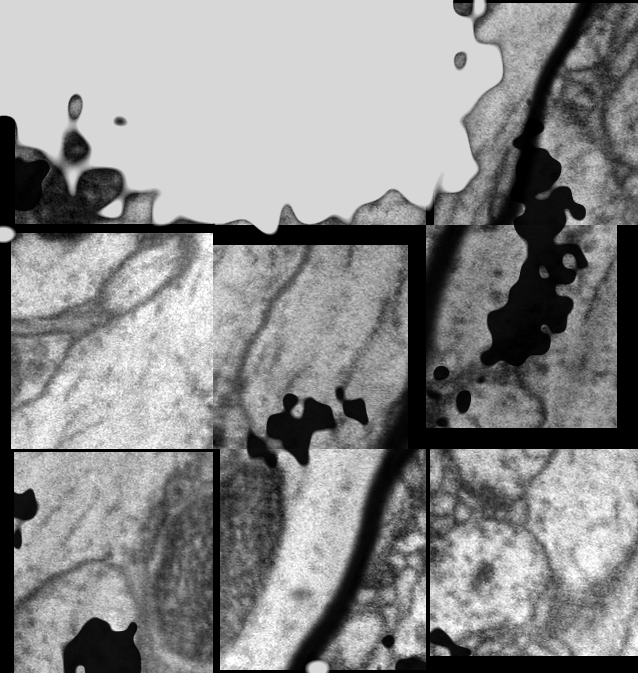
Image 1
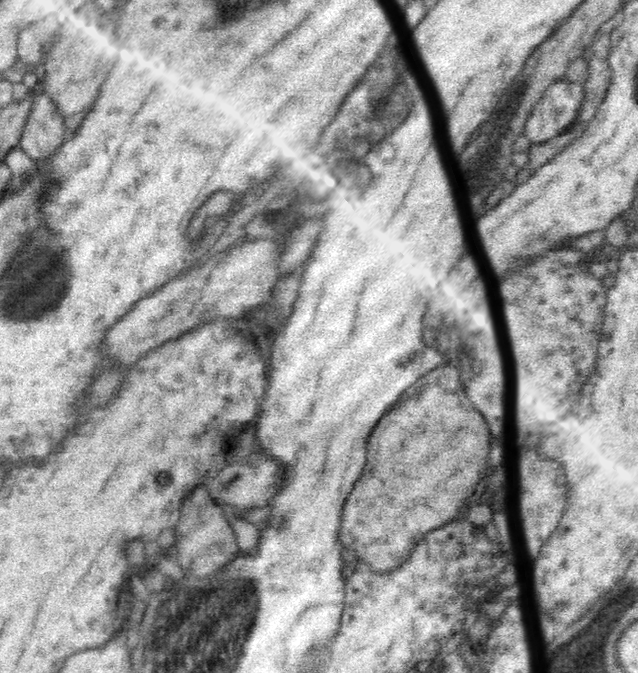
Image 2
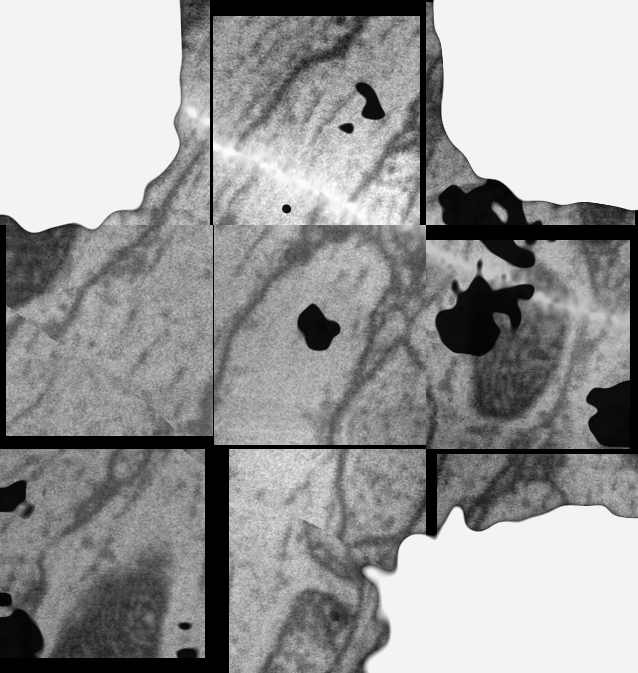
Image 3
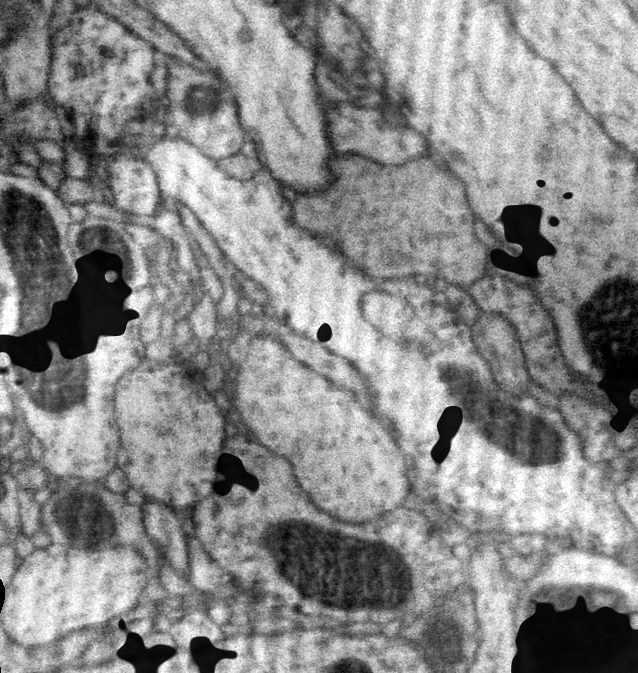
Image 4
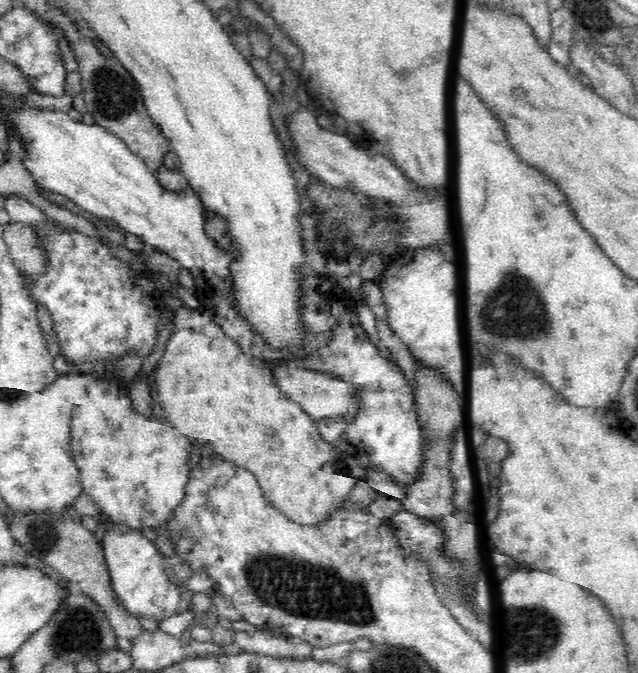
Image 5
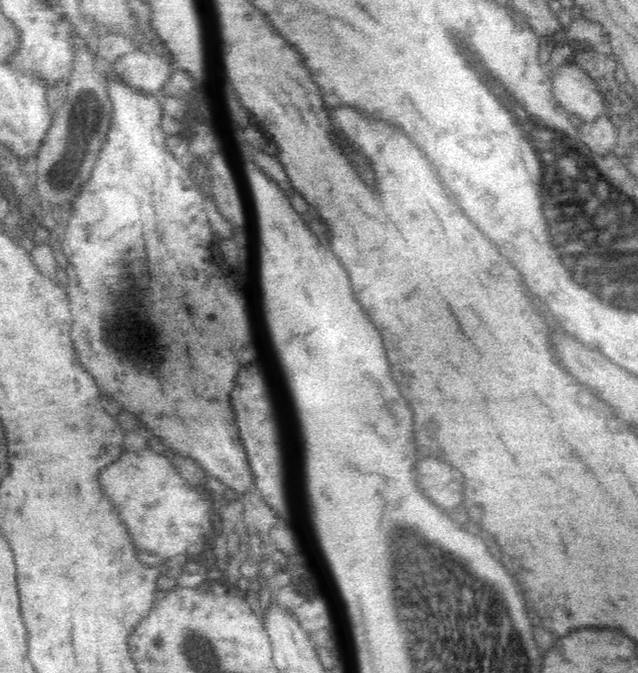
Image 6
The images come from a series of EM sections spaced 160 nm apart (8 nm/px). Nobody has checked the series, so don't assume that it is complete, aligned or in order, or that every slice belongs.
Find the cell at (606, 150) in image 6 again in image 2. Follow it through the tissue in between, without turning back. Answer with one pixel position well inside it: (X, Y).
(44, 130)

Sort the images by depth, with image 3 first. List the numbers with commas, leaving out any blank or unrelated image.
3, 6, 1, 2, 5, 4

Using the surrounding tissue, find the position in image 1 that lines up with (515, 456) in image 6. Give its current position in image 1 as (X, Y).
(157, 401)

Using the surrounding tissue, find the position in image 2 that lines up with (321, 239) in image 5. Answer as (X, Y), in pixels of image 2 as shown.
(309, 308)

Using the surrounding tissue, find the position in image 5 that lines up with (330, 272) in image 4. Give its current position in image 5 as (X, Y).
(253, 269)

